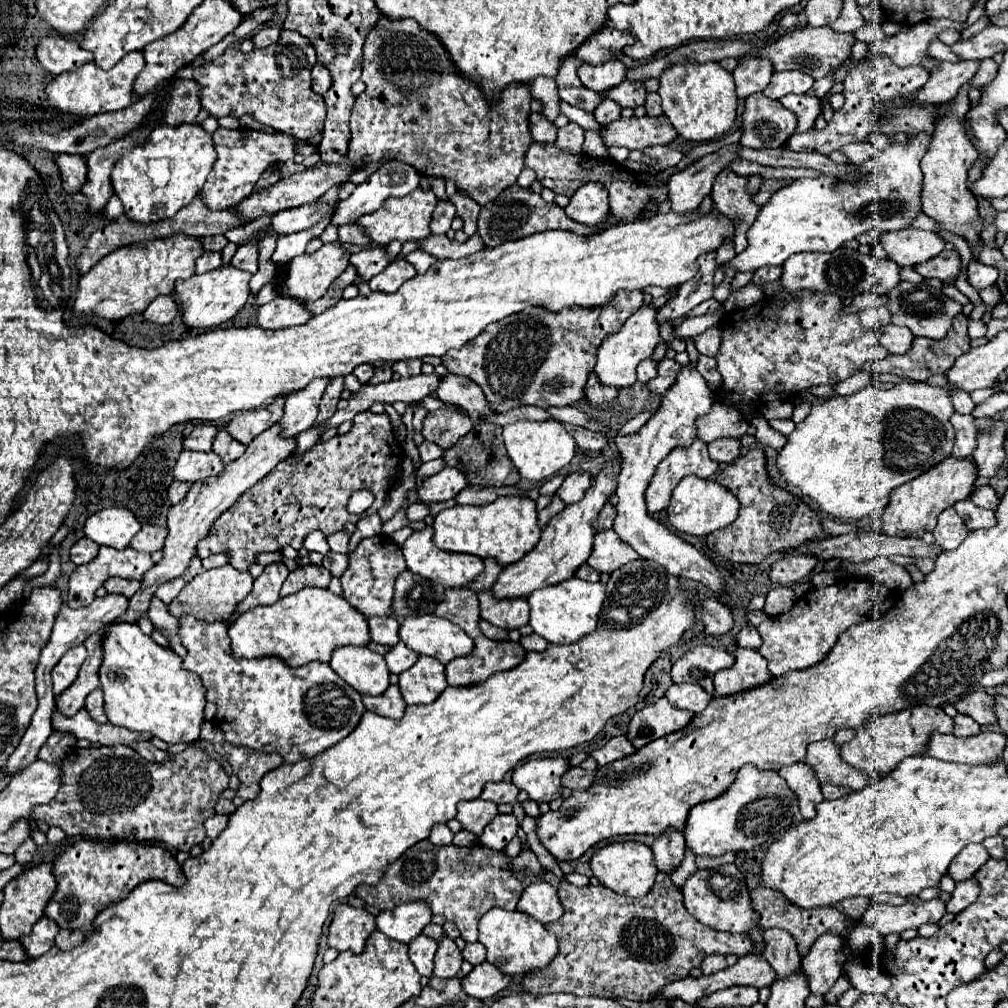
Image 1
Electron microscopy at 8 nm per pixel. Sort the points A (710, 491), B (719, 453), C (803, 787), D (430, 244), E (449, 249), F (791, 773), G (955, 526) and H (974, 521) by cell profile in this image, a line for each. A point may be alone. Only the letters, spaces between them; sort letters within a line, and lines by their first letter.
A
B
C F
D E
G
H

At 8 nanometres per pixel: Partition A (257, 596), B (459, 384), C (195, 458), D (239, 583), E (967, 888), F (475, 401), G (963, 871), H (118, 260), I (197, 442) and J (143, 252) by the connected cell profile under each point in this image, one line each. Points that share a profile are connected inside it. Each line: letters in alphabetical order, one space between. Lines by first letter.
A
B F
C
D
E
G
H J
I

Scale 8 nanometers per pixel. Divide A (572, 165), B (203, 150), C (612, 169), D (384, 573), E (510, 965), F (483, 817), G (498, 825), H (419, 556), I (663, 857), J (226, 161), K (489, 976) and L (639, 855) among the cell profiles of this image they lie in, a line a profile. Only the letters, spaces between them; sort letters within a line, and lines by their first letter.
A C
B
D
E
F
G
H
I
J
K
L

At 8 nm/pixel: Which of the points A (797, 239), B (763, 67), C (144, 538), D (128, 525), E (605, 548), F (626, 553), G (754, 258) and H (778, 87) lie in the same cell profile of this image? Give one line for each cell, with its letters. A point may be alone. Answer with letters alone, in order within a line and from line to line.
A G
B
C
D
E F
H

